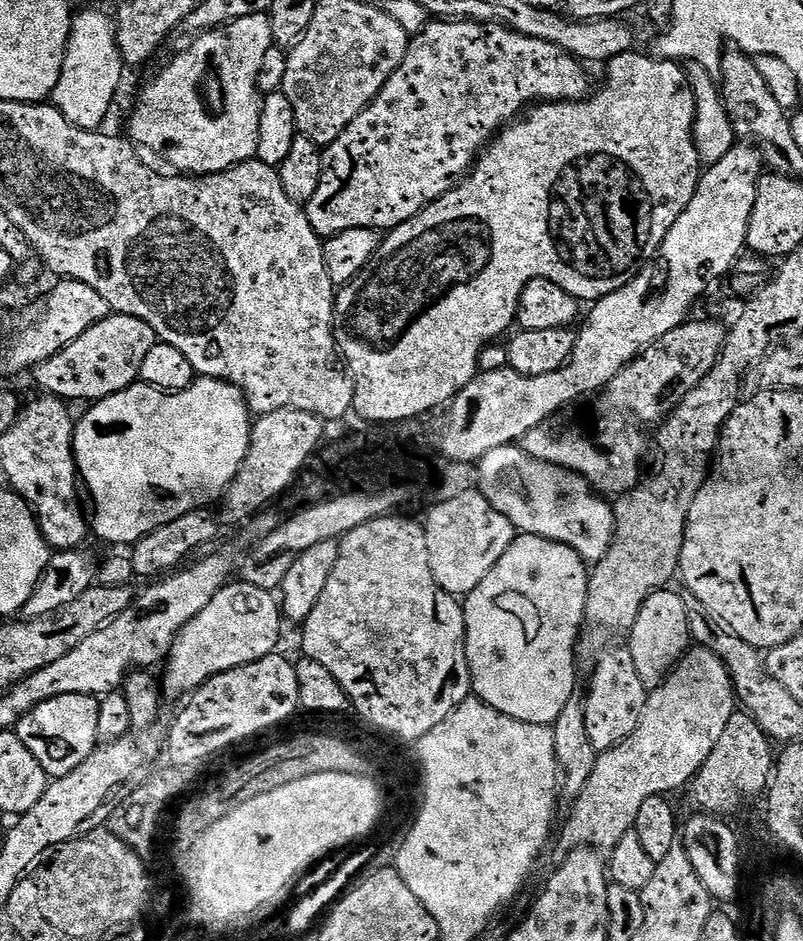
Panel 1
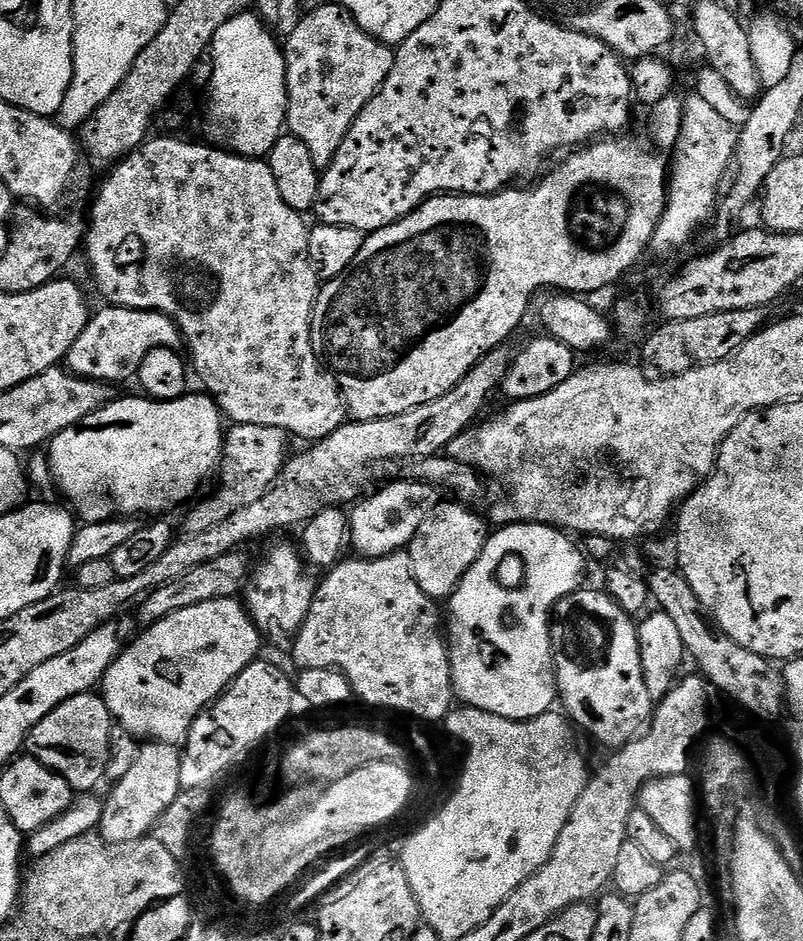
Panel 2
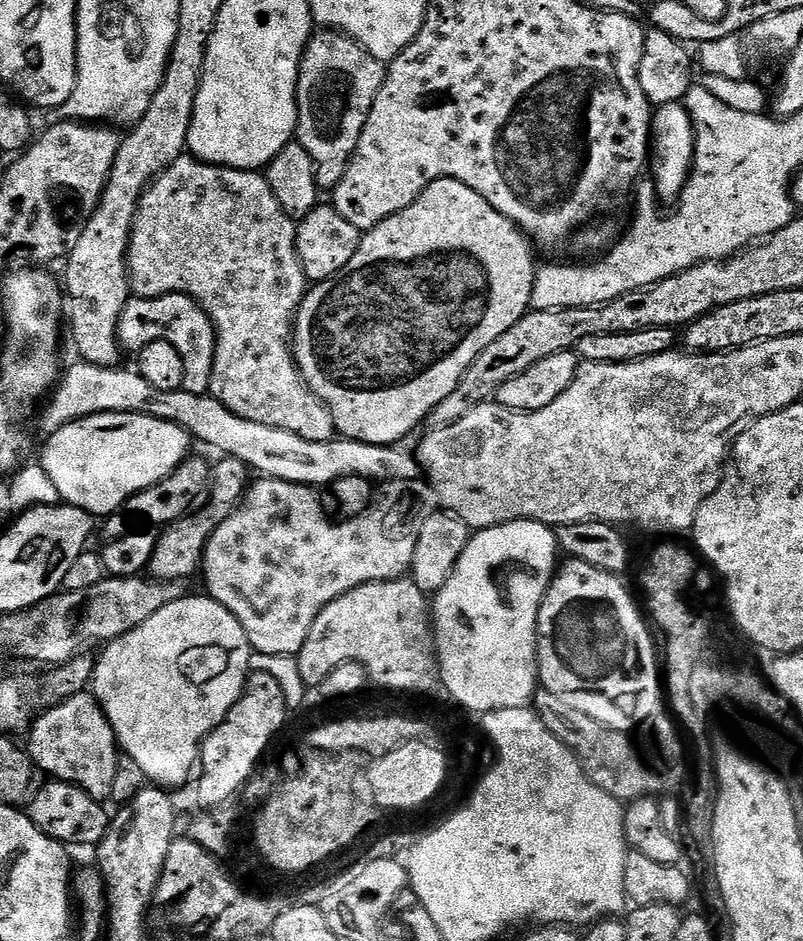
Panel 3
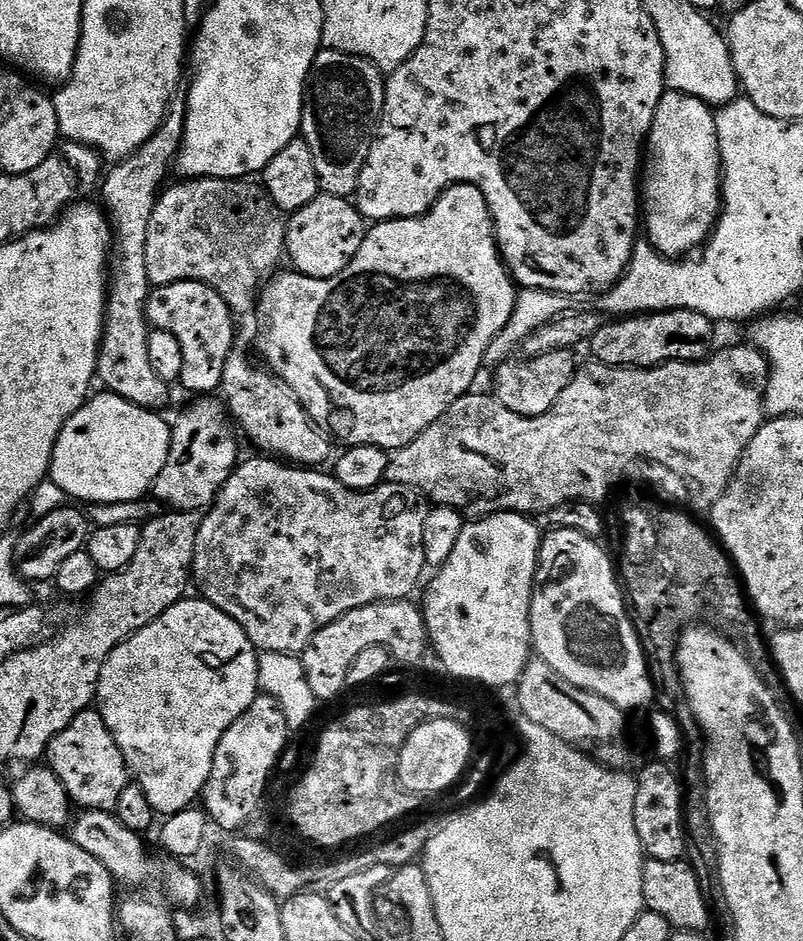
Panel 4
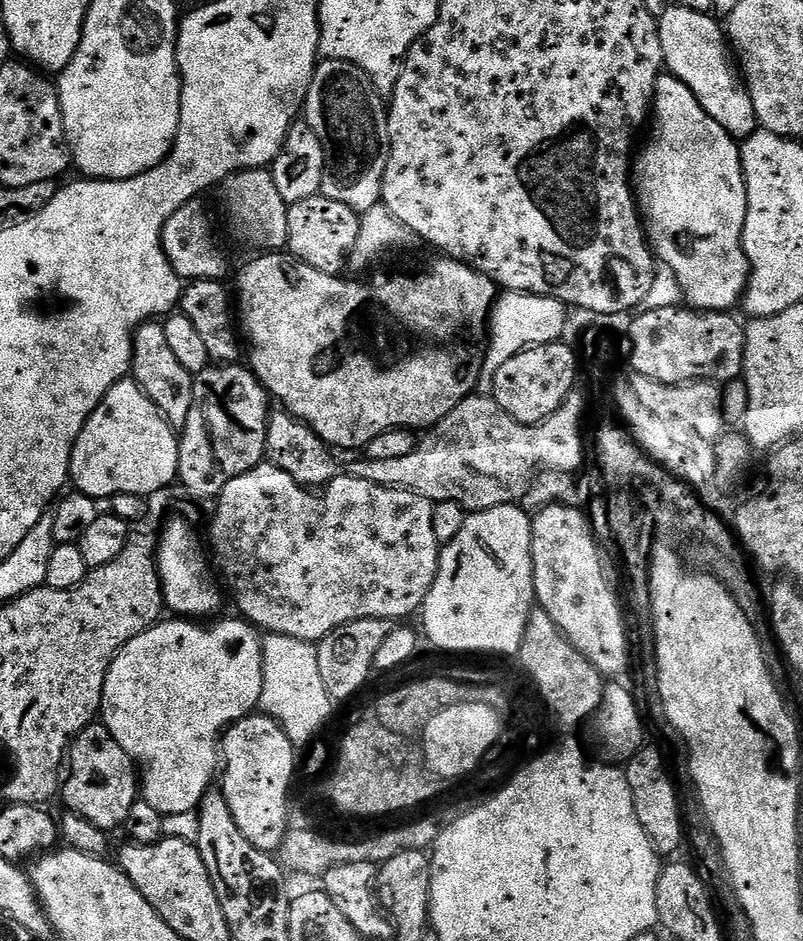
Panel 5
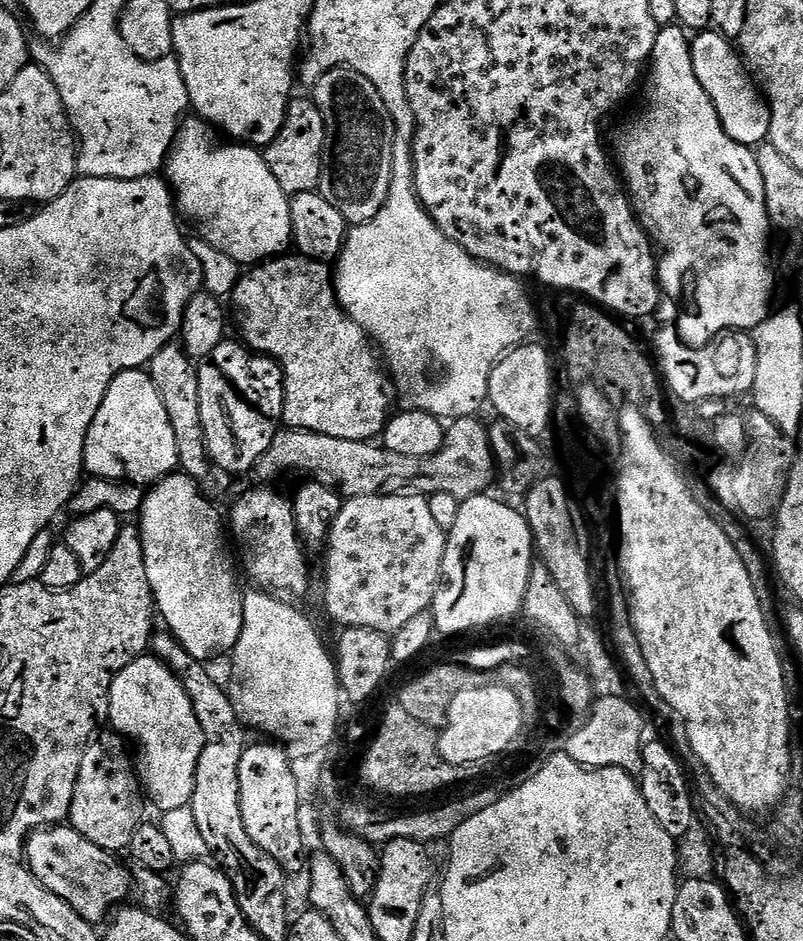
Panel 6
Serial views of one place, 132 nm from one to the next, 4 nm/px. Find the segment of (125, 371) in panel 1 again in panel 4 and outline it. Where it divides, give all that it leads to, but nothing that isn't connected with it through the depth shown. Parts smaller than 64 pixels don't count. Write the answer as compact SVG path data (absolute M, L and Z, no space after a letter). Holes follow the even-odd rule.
M179 280L173 284L162 284L153 287L148 293L148 323L157 332L169 332L178 338L178 346L182 346L182 362L184 376L188 380L188 388L196 394L212 394L222 382L222 374L226 370L228 355L232 353L238 340L238 329L234 323L232 311L226 302L210 286L197 280Z

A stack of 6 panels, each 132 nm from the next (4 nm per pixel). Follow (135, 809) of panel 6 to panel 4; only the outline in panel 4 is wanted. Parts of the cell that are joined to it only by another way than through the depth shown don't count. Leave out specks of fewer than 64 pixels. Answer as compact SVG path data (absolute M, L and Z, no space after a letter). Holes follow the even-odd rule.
M96 710L78 714L66 730L59 732L48 743L46 764L65 787L71 803L76 806L81 804L81 809L93 812L115 813L118 798L130 782L128 763L122 750L118 750L114 734L110 734L106 722Z

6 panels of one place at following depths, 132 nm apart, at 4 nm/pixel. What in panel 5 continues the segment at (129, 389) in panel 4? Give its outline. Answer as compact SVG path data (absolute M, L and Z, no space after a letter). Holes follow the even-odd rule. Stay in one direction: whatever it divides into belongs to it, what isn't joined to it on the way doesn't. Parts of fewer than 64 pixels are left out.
M149 322L141 324L132 337L132 363L130 365L131 379L147 394L150 402L164 415L164 421L173 430L182 430L186 426L186 418L192 405L193 373L189 372L166 342L166 332L163 323Z

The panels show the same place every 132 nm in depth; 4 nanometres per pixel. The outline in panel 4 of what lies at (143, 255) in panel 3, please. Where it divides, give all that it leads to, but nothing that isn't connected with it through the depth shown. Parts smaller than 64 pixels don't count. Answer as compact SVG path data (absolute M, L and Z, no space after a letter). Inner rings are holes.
M205 176L197 180L184 178L179 182L181 184L176 184L173 188L165 187L161 191L150 214L150 226L146 234L146 274L149 285L159 286L173 284L179 280L197 280L210 286L232 311L234 323L239 329L239 343L248 344L251 340L253 343L258 336L260 289L281 267L280 259L283 261L286 256L285 221L259 183L249 182L247 179L215 180ZM233 347L228 355L219 387L219 391L224 392L222 400L235 425L248 435L250 443L257 444L264 451L261 453L313 470L324 466L328 455L329 460L333 455L333 441L312 423L310 414L302 402L298 402L294 390L290 390L280 377L273 376L267 367L255 368L247 350L240 347Z

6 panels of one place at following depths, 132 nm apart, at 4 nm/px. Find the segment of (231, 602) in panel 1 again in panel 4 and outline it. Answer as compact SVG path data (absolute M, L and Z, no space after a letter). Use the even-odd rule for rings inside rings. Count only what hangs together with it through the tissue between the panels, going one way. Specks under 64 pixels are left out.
M203 598L195 599L180 600L174 606L170 606L170 610L166 610L166 614L162 614L154 622L150 622L150 626L138 630L129 640L120 643L112 651L110 658L106 658L106 662L102 666L100 681L96 687L95 703L98 705L100 717L106 722L110 734L114 734L114 742L118 742L118 750L122 750L124 760L128 763L131 779L142 790L142 794L146 794L146 802L150 802L153 813L160 815L161 812L161 817L164 818L193 807L201 799L206 786L206 778L210 778L210 770L214 766L214 754L218 750L218 742L222 742L222 734L226 734L226 730L230 730L230 726L234 726L234 722L238 722L238 718L242 718L242 714L246 714L246 710L250 710L250 706L260 692L258 649L250 642L246 630L242 630L242 626L238 626L238 622L234 622L234 618L222 614L222 610L218 610L218 606L214 606L210 601Z

